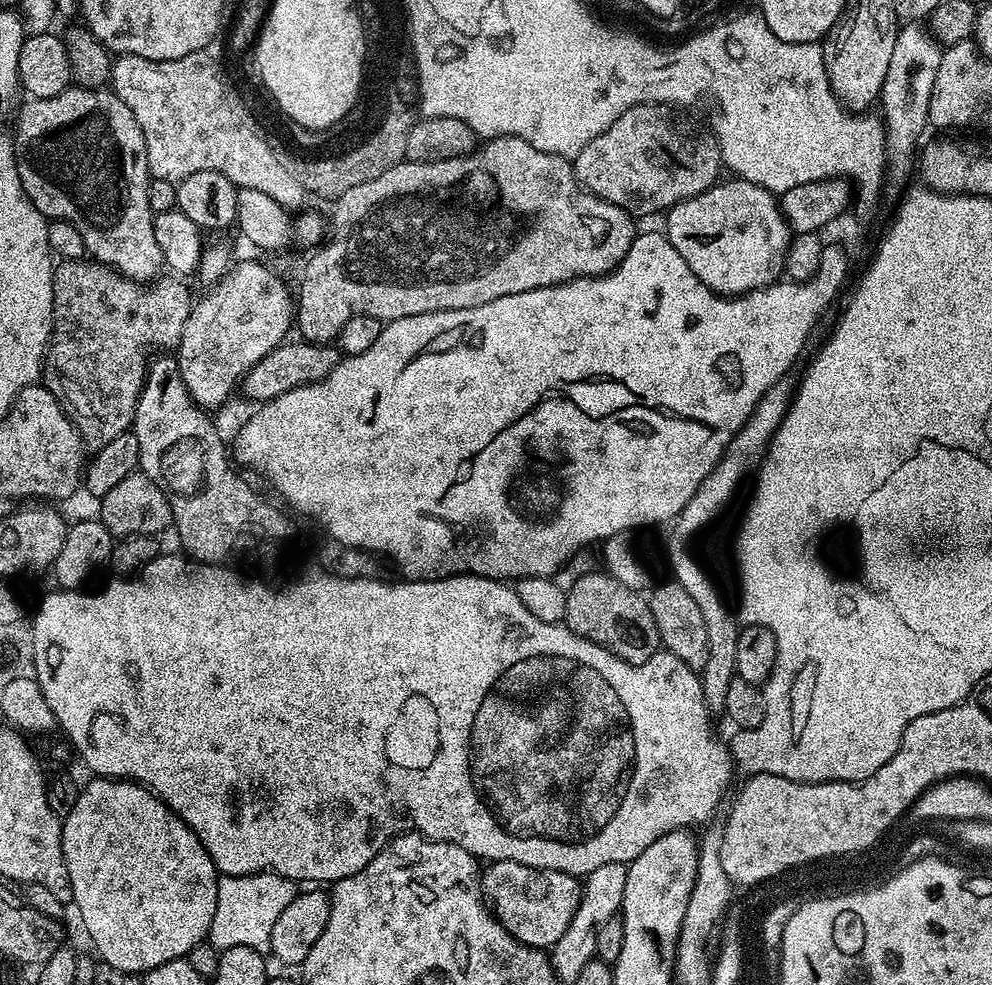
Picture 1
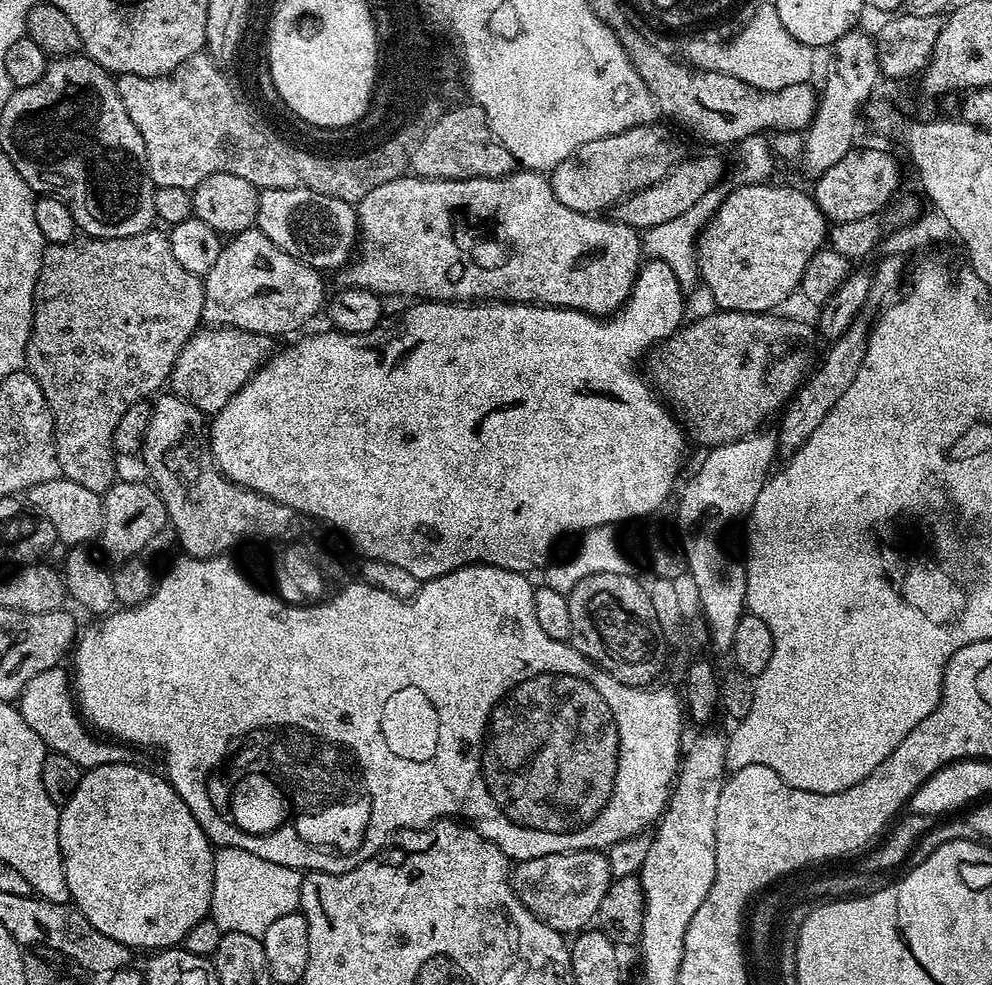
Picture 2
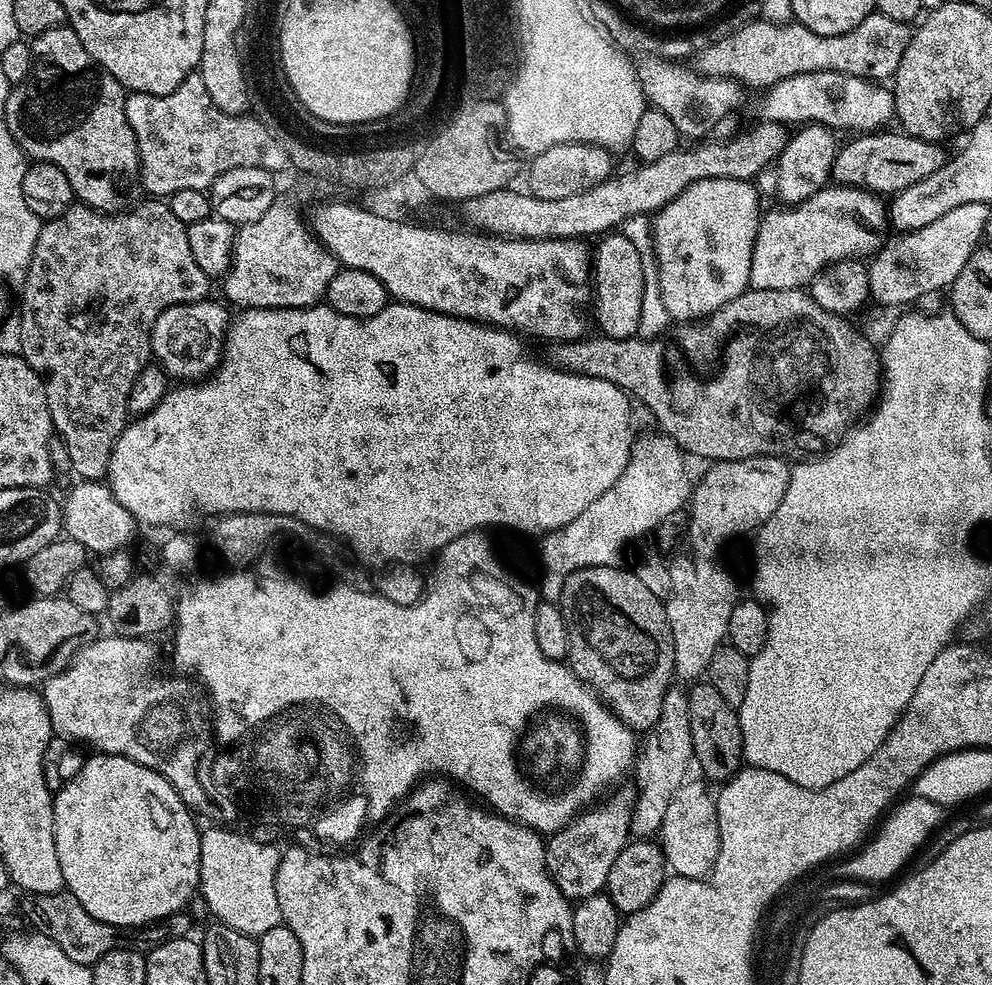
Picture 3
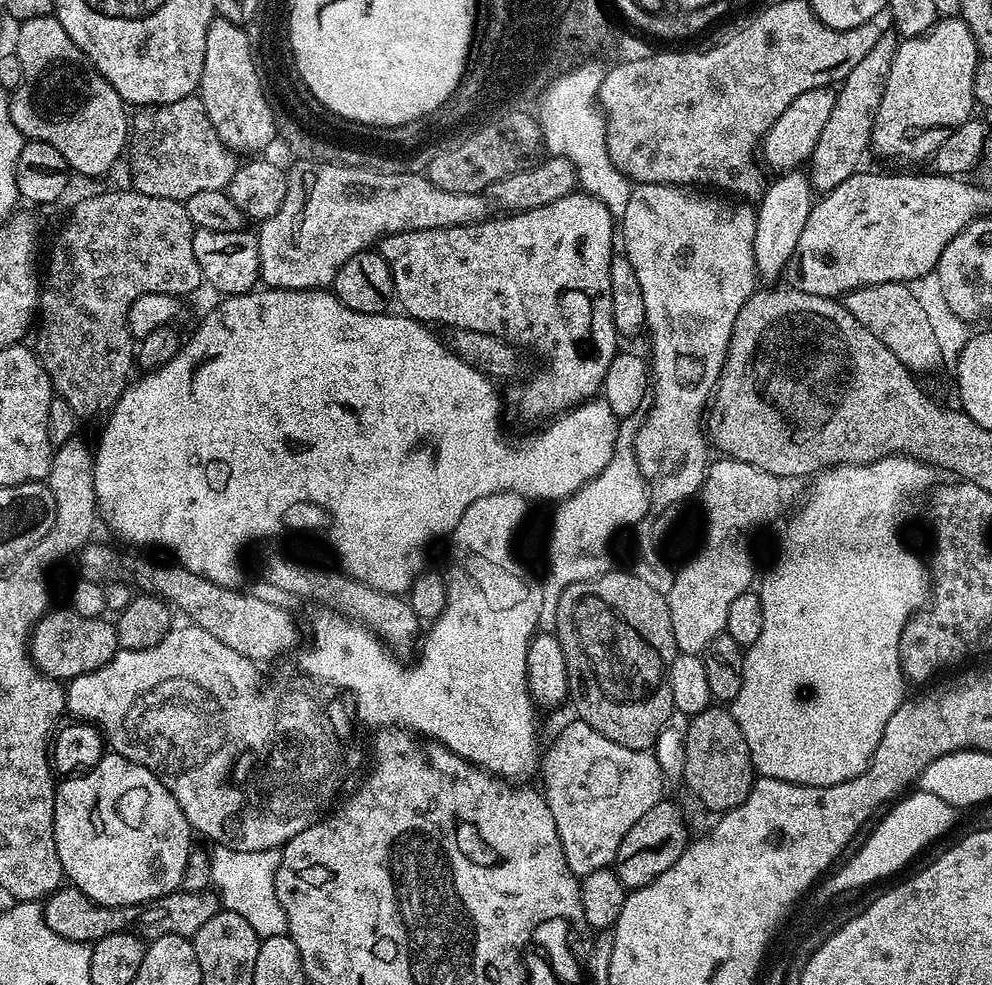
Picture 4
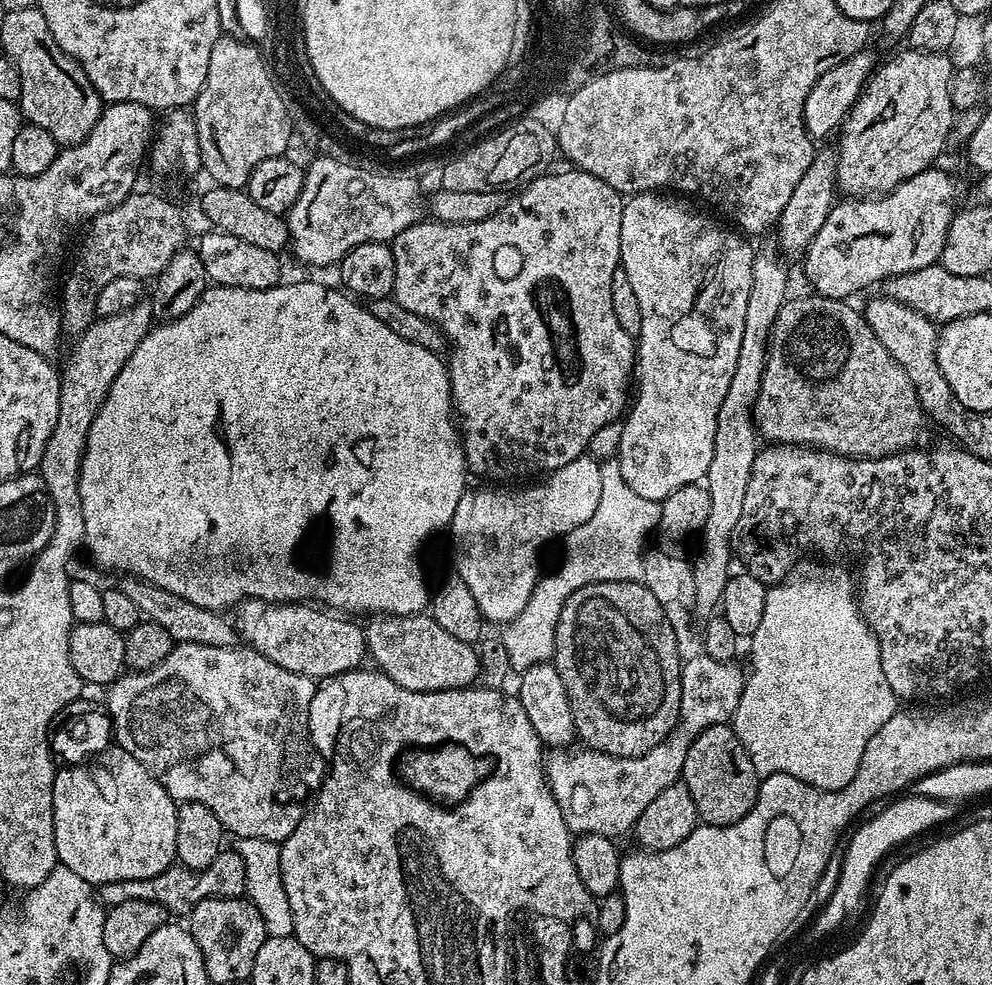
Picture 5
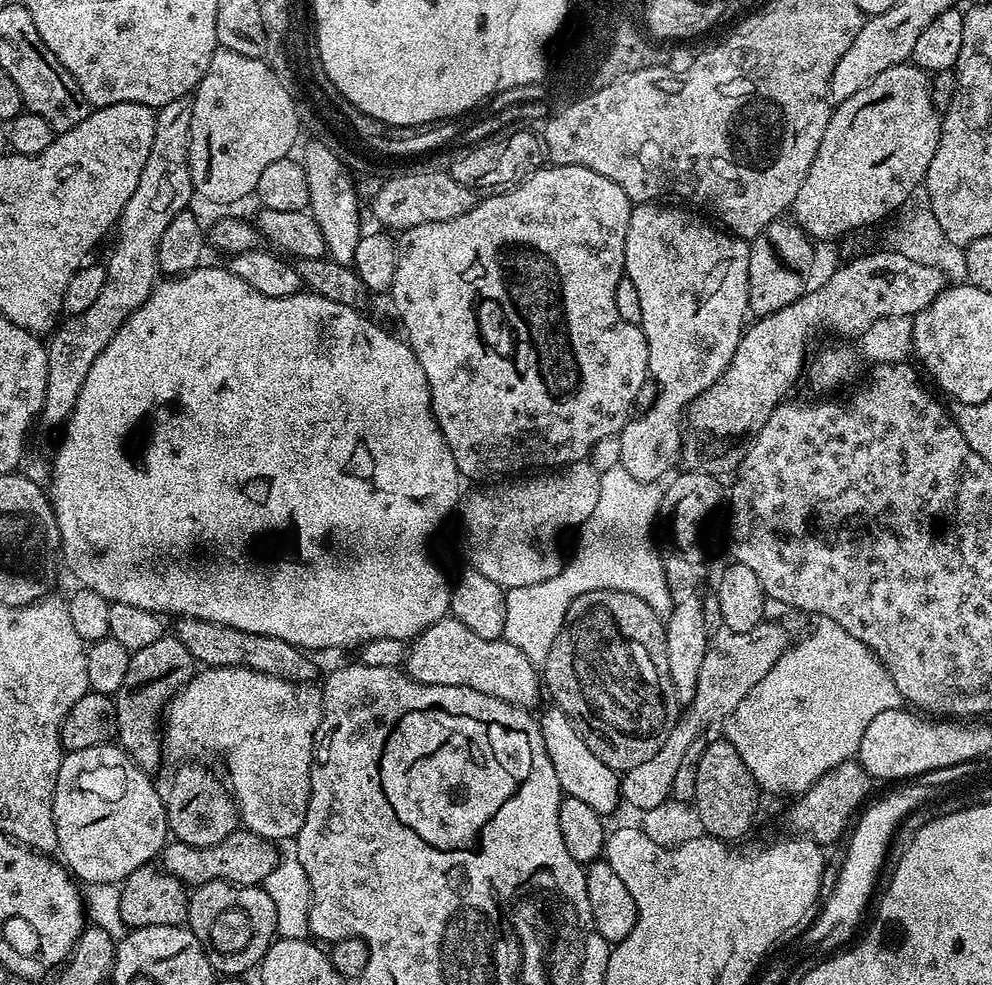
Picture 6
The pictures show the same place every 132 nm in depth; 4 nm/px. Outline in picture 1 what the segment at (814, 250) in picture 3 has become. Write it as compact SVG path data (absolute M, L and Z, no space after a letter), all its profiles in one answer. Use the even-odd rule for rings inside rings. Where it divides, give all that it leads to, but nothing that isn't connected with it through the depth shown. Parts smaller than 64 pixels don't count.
M739 178L729 179L728 181L725 179L723 182L717 182L702 194L686 198L674 205L673 208L667 209L666 217L668 216L668 221L665 222L663 231L667 235L670 246L674 246L674 250L678 250L678 254L682 254L682 258L686 258L686 266L690 266L690 270L694 270L694 274L698 274L698 278L711 292L715 292L717 296L734 297L741 296L743 292L753 292L759 288L775 284L785 275L784 263L788 253L788 243L791 242L793 233L790 231L786 218L782 214L779 199L773 193L767 192L762 186L758 186L754 182L746 182Z

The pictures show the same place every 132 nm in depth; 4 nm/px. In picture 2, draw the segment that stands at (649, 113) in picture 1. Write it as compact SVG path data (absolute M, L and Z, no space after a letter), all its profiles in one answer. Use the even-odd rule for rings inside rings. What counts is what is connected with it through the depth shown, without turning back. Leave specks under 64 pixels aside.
M660 122L651 124L639 124L633 128L622 130L618 134L610 134L609 137L598 138L594 142L586 142L581 148L575 148L555 168L551 169L550 179L554 198L562 202L562 206L570 206L570 210L600 214L620 203L625 196L634 194L643 188L649 188L651 184L657 184L664 175L675 168L681 159L680 144L672 137L668 128L663 128Z

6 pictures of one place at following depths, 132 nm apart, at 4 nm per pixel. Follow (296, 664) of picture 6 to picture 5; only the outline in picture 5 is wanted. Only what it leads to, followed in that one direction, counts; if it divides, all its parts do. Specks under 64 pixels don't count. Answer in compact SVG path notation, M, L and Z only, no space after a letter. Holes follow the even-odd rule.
M127 574L119 577L114 587L126 594L134 602L145 621L152 621L162 626L176 644L201 644L202 646L222 646L234 648L238 644L238 633L231 619L219 612L212 612L209 608L194 606L186 598L178 598L178 594L170 594L170 590L162 590L162 586L154 586L145 580L137 580L135 576Z

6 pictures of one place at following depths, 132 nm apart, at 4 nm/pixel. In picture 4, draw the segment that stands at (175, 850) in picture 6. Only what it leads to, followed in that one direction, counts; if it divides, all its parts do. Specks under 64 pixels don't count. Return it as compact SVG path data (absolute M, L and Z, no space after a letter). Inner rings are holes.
M61 886L43 901L44 918L50 929L62 938L91 945L97 940L119 932L135 932L145 942L151 942L163 936L195 936L198 930L214 914L222 911L219 896L215 891L186 892L177 890L149 904L135 904L129 908L122 906L102 906L96 904L82 890L71 886Z

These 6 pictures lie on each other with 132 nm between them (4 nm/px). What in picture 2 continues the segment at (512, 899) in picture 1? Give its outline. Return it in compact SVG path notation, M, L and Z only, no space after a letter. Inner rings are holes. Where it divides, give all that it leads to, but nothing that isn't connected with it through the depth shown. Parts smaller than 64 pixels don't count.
M591 848L521 860L511 869L510 879L517 898L539 920L546 922L546 926L565 934L575 934L597 919L602 898L614 877L607 855Z

